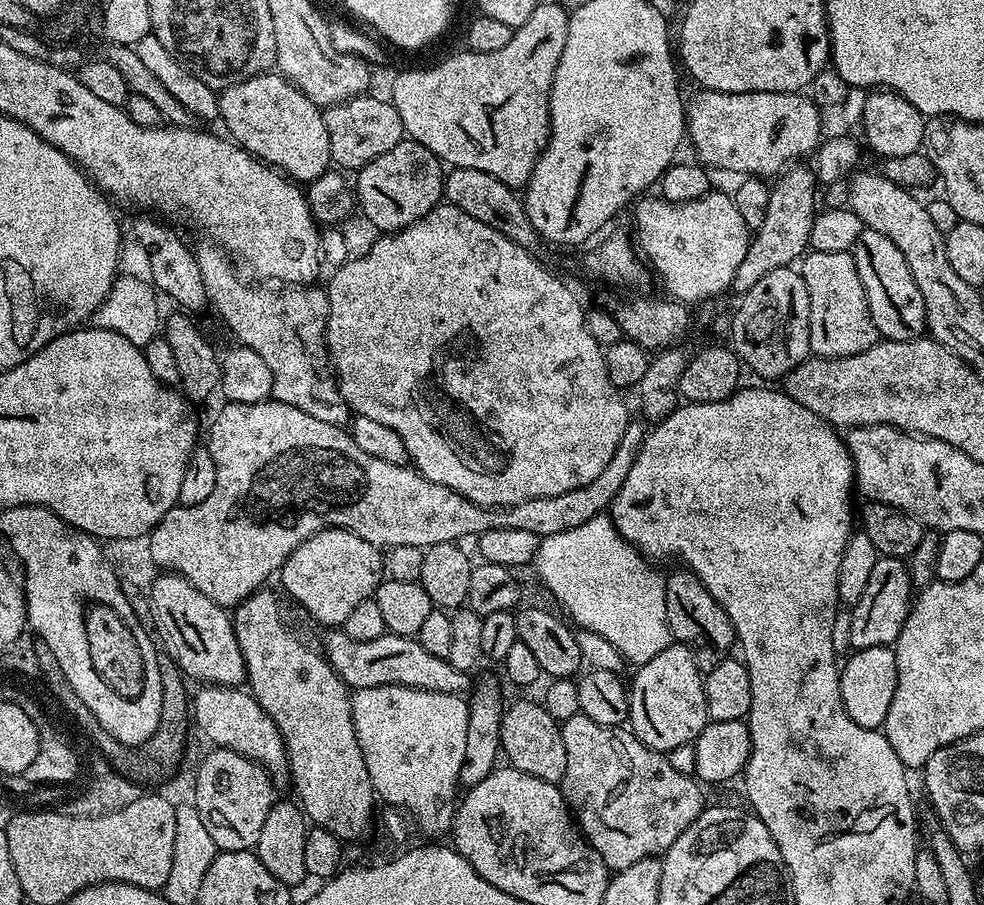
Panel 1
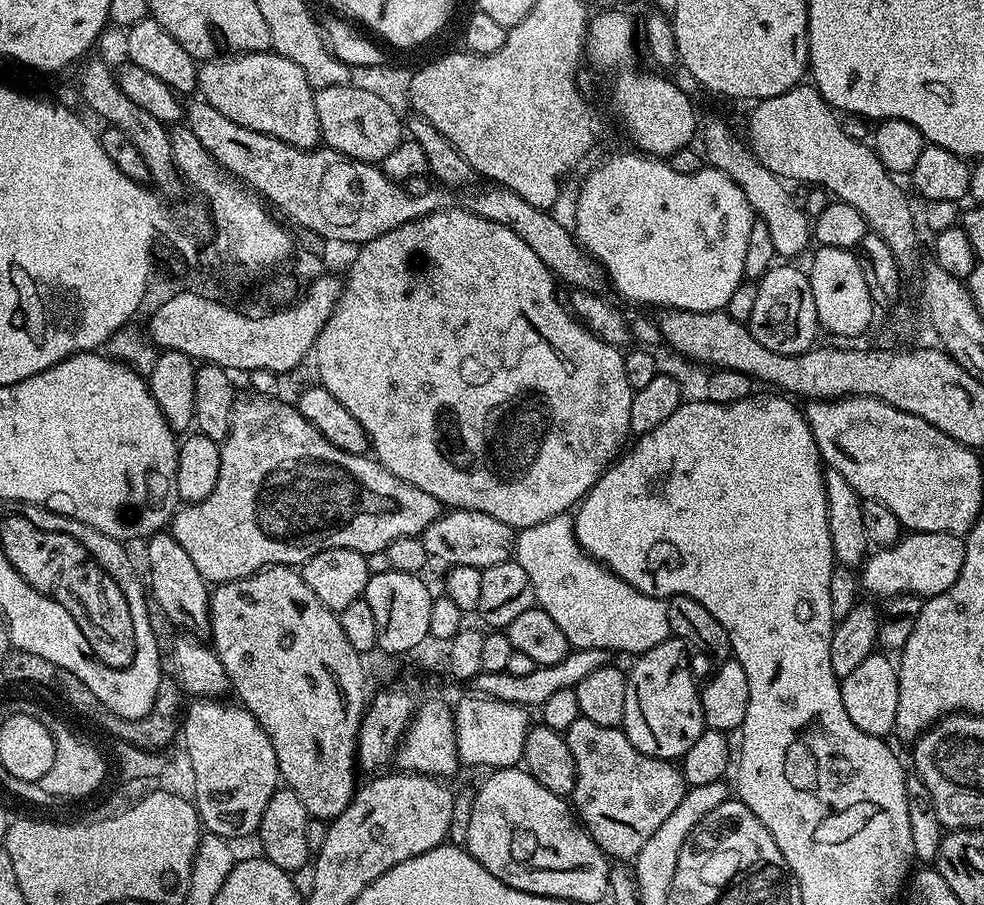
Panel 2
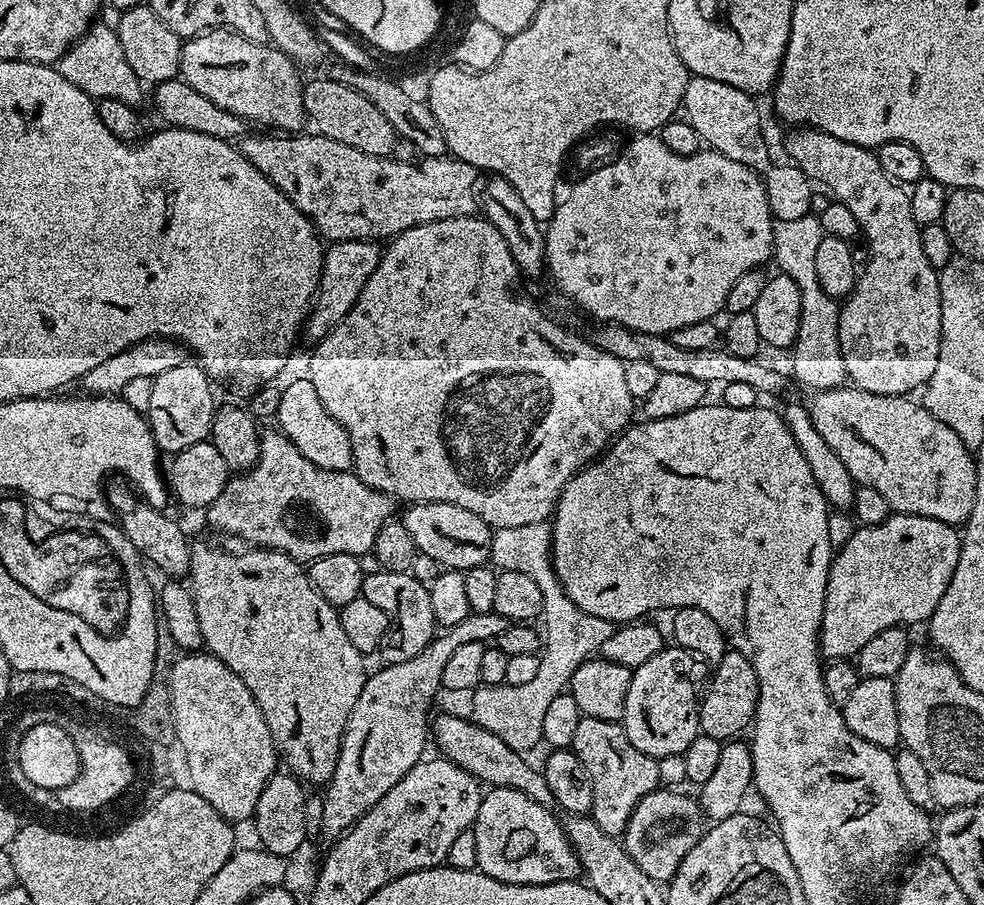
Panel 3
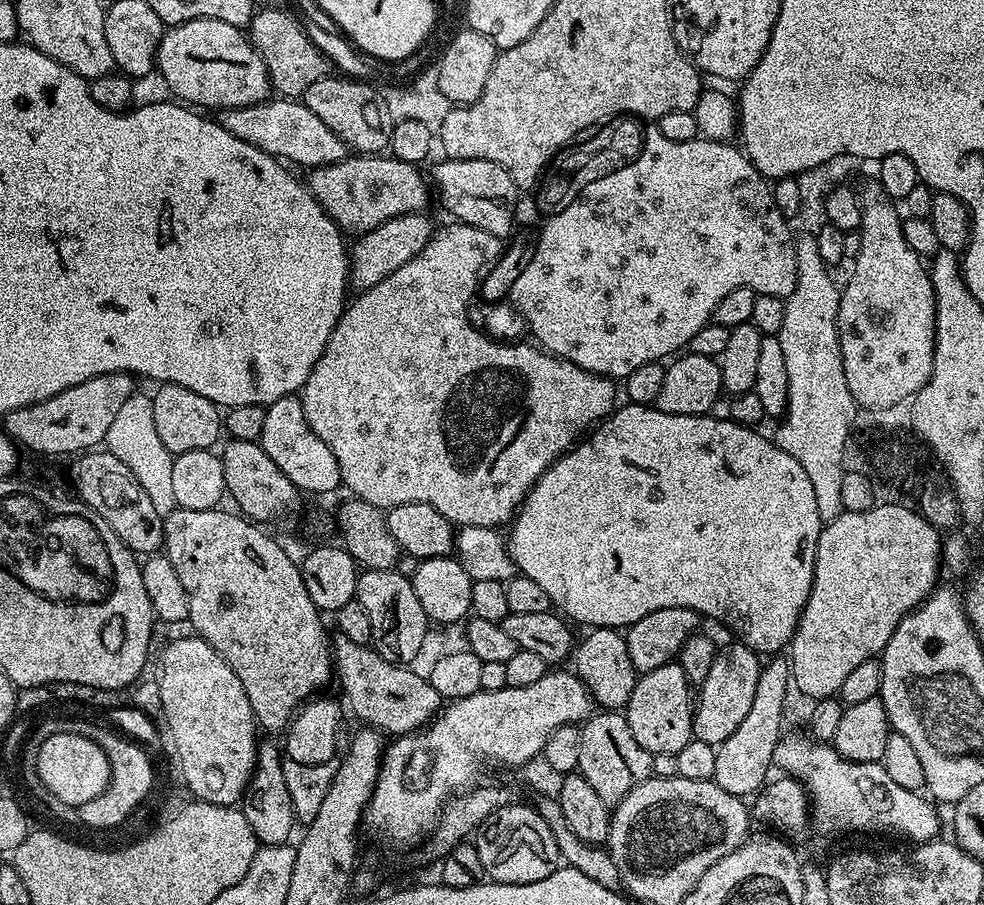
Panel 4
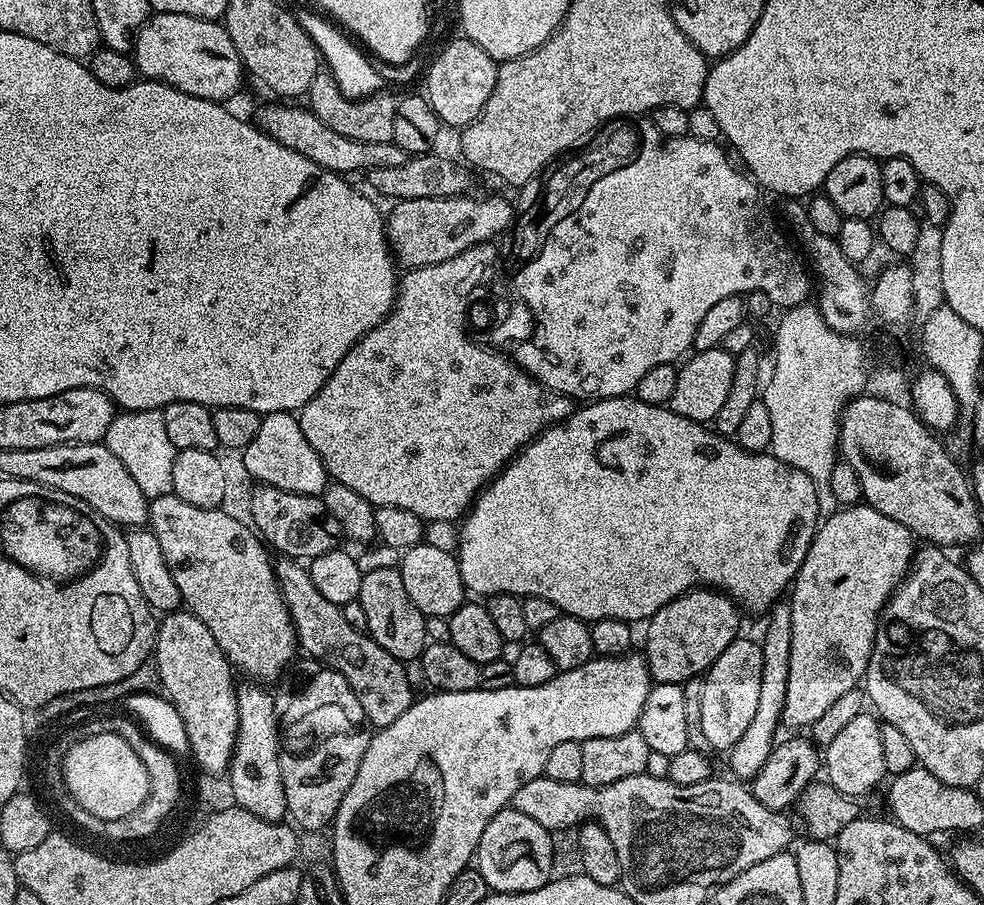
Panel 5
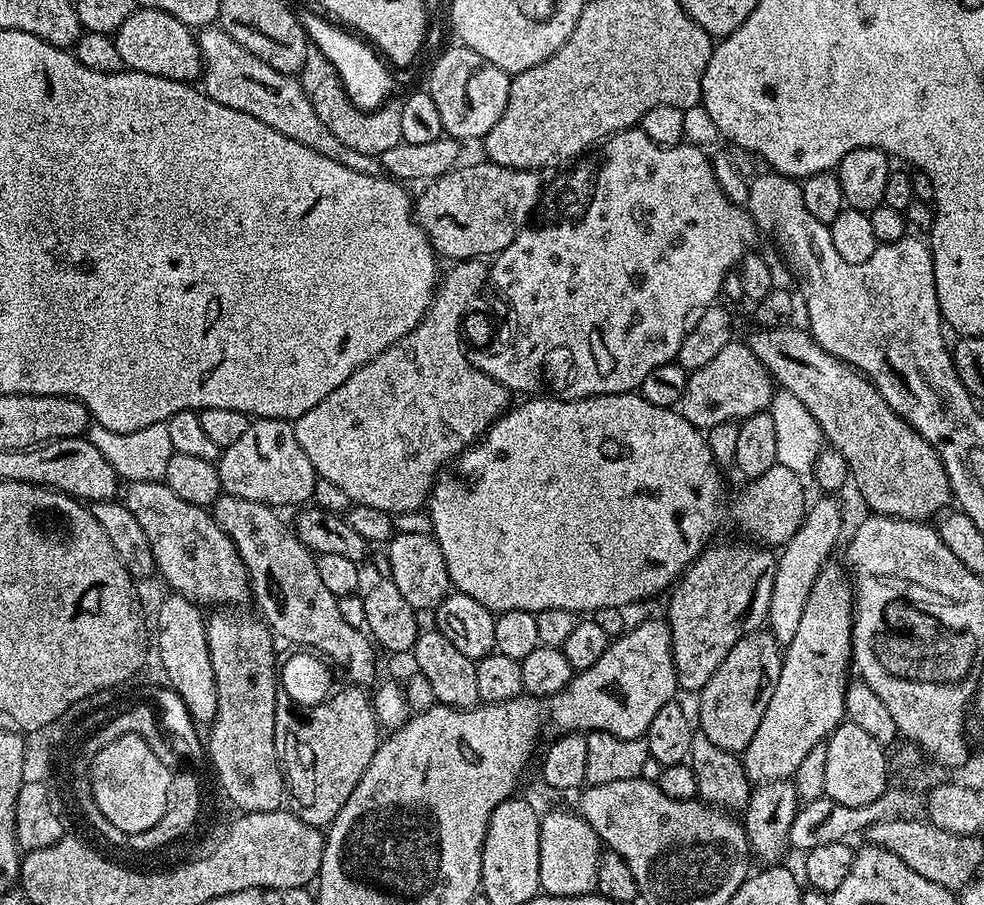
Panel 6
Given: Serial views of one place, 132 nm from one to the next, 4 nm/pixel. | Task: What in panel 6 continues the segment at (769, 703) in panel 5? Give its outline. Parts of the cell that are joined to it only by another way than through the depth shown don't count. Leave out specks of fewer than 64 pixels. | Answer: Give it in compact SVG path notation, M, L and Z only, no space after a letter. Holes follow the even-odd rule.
M820 498L816 505L809 507L804 514L802 526L779 549L774 570L774 590L770 590L767 631L781 646L794 642L794 634L806 610L806 598L810 598L810 589L814 578L829 563L832 547L840 540L840 531L844 528L844 512L836 498Z

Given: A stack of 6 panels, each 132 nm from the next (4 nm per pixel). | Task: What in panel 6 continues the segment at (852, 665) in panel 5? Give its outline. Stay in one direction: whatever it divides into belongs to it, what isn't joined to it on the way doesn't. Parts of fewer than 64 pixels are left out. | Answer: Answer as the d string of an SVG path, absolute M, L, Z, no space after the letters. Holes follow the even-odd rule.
M829 562L824 565L818 578L814 578L814 586L810 589L810 598L806 598L806 610L802 614L798 630L794 634L794 642L790 642L783 649L784 661L782 662L782 674L778 674L778 686L774 686L774 695L770 697L770 706L766 706L766 714L762 714L762 722L758 722L758 730L754 730L754 738L750 738L747 748L742 753L746 774L749 780L756 784L765 784L767 780L784 780L795 777L798 766L805 760L806 754L810 754L810 750L814 750L814 746L825 743L828 737L832 735L833 730L845 719L844 695L850 683L848 668L850 672L850 665L852 664L852 618L854 615L854 580L849 569L845 568L840 564L835 564L835 562Z

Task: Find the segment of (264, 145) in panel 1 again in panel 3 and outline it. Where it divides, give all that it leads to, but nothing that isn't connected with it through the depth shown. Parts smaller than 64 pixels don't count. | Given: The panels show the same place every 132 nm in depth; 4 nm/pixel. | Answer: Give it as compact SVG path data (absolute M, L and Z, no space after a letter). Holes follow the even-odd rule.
M214 28L206 32L200 33L199 36L190 36L183 41L180 49L180 74L179 79L185 80L190 86L194 86L194 90L198 90L198 94L204 95L205 98L210 98L210 102L214 102L214 106L222 106L222 110L230 110L230 114L238 114L243 116L245 121L256 124L269 124L269 129L279 130L284 134L296 134L301 131L300 127L305 127L306 117L304 115L304 84L298 73L297 65L284 52L279 52L271 43L265 42L259 44L253 40L248 40L245 36L239 36L237 32L226 28Z

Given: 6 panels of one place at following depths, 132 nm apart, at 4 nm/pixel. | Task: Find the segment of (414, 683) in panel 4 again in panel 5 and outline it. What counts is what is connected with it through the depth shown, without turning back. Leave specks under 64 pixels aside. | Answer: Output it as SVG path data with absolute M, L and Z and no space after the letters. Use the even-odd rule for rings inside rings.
M280 558L275 561L274 565L276 581L280 583L280 593L288 607L292 624L296 627L297 645L303 651L305 648L310 655L317 656L323 667L333 668L335 672L343 674L346 682L350 682L350 690L354 690L354 698L358 698L358 706L362 706L365 721L369 725L372 723L373 729L385 728L390 726L390 722L394 722L394 718L402 718L402 714L406 714L406 710L412 705L414 699L412 688L408 685L408 672L404 669L407 667L402 661L386 654L386 650L382 650L382 646L378 646L378 642L374 642L367 632L354 630L354 626L350 626L350 622L346 622L343 607L322 598L322 594L318 594L318 590L314 590L314 582L310 582L307 567L301 561Z

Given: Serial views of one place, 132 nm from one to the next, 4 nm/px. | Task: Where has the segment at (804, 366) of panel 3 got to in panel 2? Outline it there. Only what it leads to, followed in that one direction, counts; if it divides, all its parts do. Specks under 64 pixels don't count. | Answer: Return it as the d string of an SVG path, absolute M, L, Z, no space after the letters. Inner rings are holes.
M712 116L701 119L700 122L700 153L703 161L714 169L730 177L742 190L757 219L766 224L771 241L779 257L790 260L792 256L802 253L808 242L811 243L811 221L809 217L792 202L786 188L787 185L772 171L766 170L756 161L756 157L747 151L736 148L726 125Z

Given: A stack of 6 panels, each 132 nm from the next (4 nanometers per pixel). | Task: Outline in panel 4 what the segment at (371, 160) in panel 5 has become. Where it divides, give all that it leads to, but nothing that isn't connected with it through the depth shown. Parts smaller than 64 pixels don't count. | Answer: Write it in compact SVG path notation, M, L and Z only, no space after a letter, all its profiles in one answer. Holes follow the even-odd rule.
M269 98L250 106L226 108L219 113L218 122L223 128L230 130L234 138L250 142L250 146L275 156L281 162L287 162L289 165L301 164L304 170L346 160L350 155L350 149L342 142L342 138L338 138L338 134L334 134L330 126L324 125L296 98Z

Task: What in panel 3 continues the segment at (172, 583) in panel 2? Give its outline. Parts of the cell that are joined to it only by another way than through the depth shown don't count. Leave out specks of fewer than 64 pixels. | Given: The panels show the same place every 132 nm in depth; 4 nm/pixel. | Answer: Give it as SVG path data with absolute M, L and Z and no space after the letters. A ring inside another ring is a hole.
M112 478L106 484L106 499L109 509L120 515L118 526L130 538L141 557L164 570L169 578L184 578L188 575L192 544L188 536L159 508L151 508L144 503L139 492L123 478ZM112 480L112 481L111 481ZM109 483L109 484L108 484Z

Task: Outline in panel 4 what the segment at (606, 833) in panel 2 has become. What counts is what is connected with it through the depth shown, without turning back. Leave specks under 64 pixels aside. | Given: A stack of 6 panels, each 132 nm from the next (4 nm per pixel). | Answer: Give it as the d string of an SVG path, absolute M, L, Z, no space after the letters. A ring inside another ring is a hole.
M597 711L579 725L579 730L582 734L578 753L579 775L584 776L586 782L590 782L590 786L604 804L620 804L634 786L653 775L653 753L647 752L638 742L638 738L634 738L634 730L630 730L628 717L623 711Z

